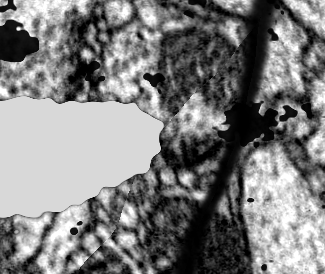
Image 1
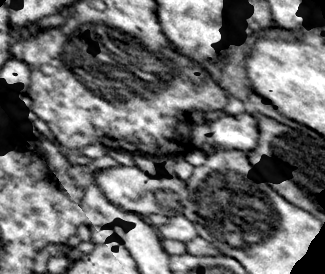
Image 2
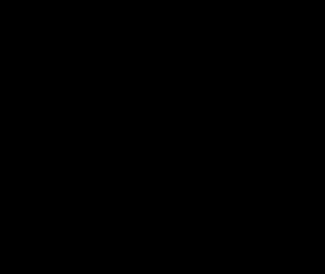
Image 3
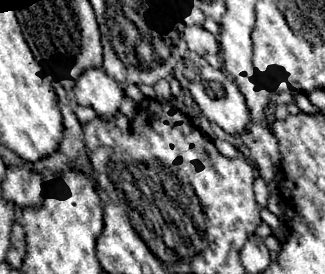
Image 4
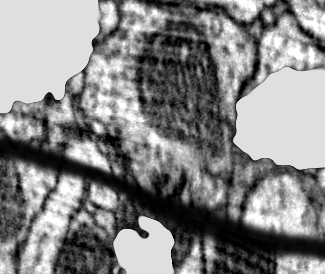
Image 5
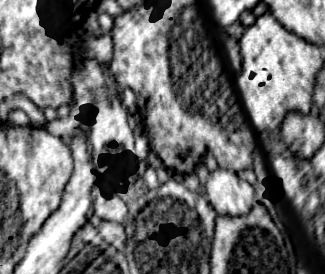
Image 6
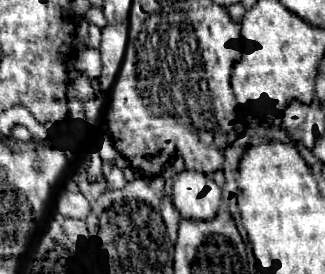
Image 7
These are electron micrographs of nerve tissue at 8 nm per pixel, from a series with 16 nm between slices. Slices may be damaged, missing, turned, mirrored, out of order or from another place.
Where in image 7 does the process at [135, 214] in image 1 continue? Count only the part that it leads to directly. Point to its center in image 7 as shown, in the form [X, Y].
[73, 205]

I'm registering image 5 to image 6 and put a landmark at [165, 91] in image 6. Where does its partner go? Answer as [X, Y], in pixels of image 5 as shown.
[138, 120]

